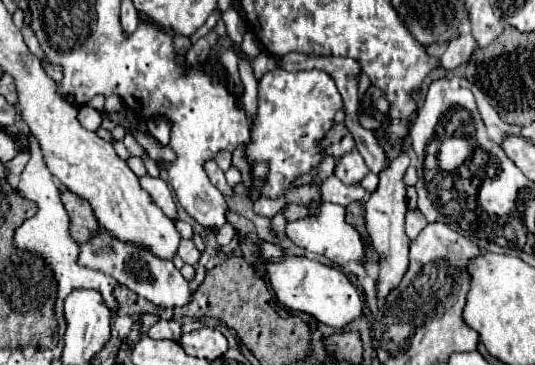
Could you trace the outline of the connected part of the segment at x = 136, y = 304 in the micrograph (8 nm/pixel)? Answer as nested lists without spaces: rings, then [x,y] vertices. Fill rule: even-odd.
[[[116,286],[114,290],[114,298],[118,302],[118,308],[116,308],[116,314],[130,314],[130,316],[136,316],[136,314],[144,314],[144,312],[154,312],[154,314],[160,314],[162,310],[158,310],[156,306],[152,306],[148,300],[142,300],[138,294],[134,294],[132,290],[128,290],[126,286]]]

